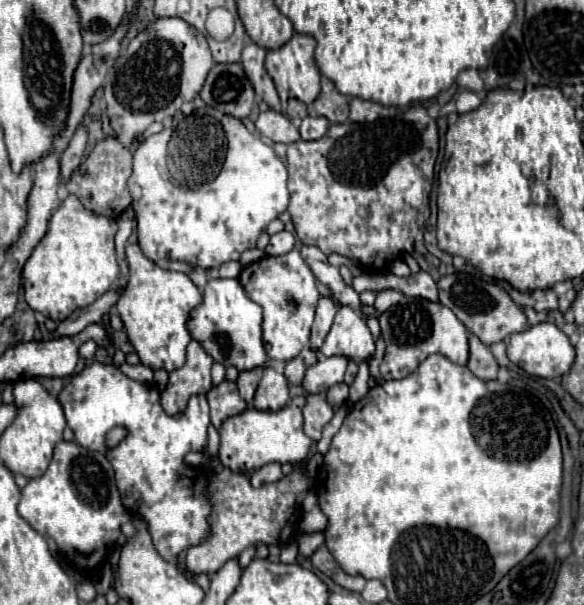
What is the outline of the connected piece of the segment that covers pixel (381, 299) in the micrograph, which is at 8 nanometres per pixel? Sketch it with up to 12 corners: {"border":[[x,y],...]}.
{"border":[[380,290],[374,308],[378,312],[396,304],[402,294],[396,290]]}

